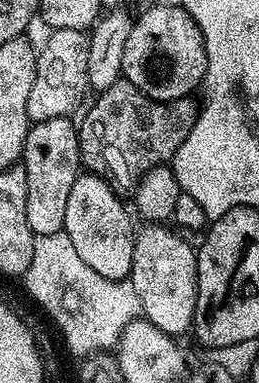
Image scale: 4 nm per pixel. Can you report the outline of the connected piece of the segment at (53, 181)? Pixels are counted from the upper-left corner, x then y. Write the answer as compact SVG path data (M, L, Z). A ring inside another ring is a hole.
M70 117L54 118L31 122L27 128L21 164L25 168L25 216L29 216L29 228L36 236L64 233L65 204L69 200L69 192L81 173L79 160L79 132L76 123Z

